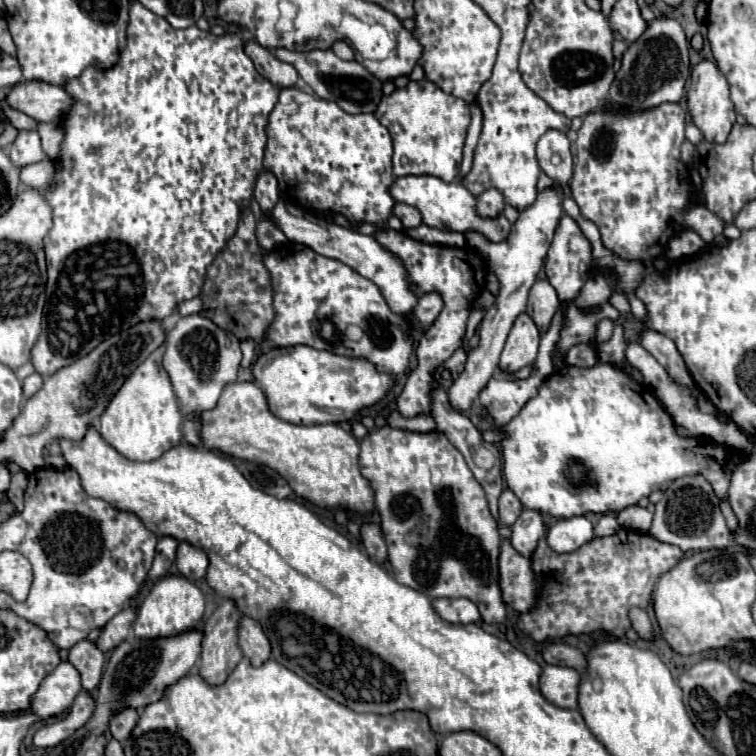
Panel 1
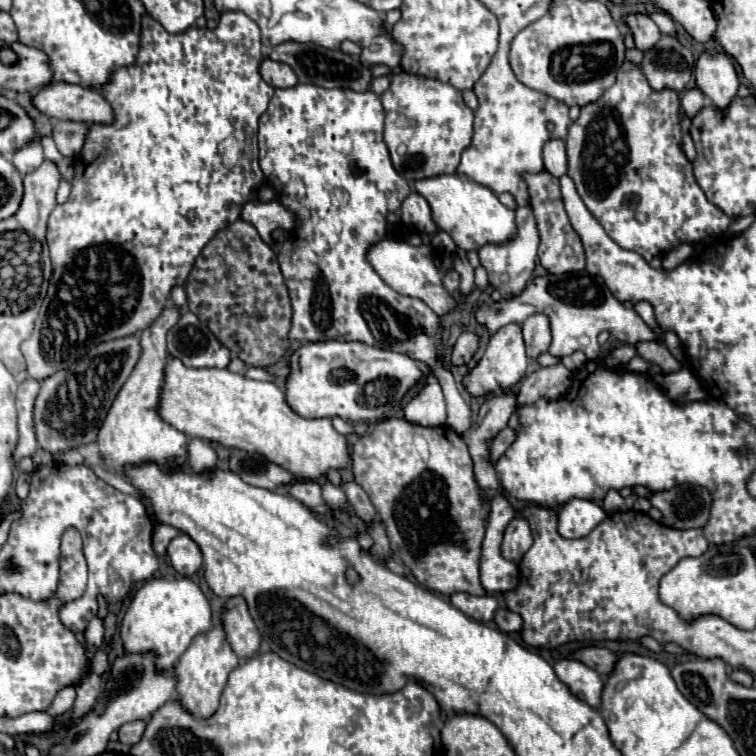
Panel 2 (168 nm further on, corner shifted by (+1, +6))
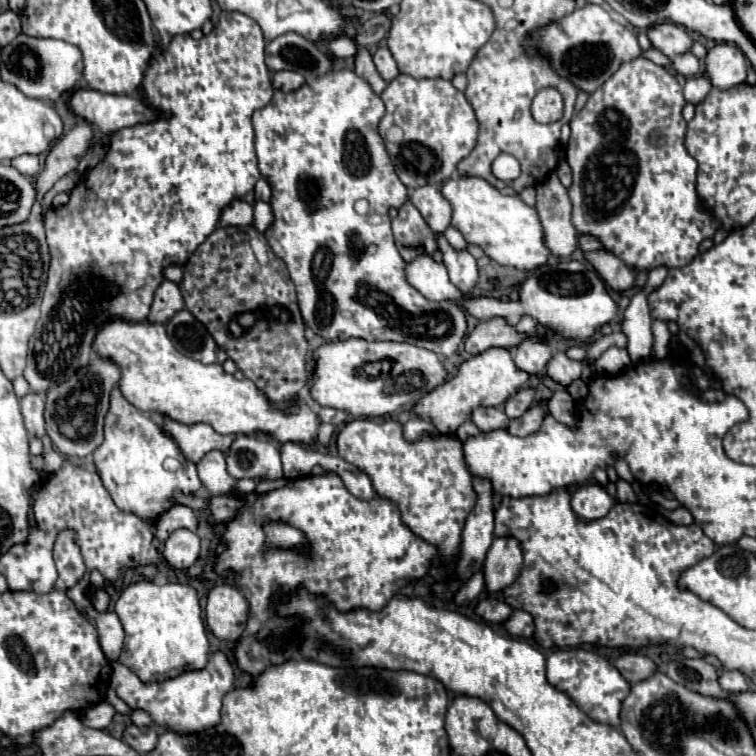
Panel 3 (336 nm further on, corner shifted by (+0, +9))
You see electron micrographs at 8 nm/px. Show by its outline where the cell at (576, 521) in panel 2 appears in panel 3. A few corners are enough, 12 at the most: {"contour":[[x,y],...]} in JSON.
{"contour":[[598,483],[582,485],[572,495],[578,517],[604,517],[616,499]]}

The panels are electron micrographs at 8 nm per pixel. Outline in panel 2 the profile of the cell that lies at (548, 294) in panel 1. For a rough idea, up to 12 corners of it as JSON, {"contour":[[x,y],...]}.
{"contour":[[533,314],[523,322],[527,356],[551,344],[549,318]]}

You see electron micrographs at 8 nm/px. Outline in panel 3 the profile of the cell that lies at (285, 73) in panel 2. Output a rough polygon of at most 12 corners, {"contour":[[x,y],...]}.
{"contour":[[294,71],[272,75],[274,89],[290,93],[304,85],[304,77]]}

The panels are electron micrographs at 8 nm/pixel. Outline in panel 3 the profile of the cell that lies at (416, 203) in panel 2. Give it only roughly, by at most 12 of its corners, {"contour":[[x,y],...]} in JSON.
{"contour":[[438,185],[410,193],[426,223],[442,233],[450,225],[452,207]]}

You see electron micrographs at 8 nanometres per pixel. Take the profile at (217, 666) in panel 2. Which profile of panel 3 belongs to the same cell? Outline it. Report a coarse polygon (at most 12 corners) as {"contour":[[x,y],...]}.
{"contour":[[210,655],[202,671],[142,683],[112,663],[110,687],[182,735],[218,725],[232,665]]}

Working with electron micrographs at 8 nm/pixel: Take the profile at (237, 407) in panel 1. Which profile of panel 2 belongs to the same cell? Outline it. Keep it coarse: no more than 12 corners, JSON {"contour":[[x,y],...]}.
{"contour":[[169,358],[159,414],[297,480],[349,464],[273,382]]}

